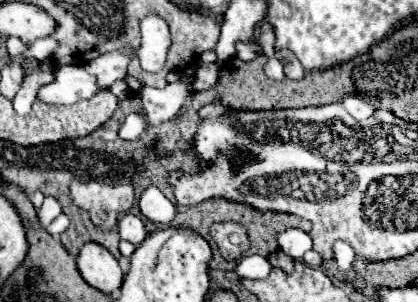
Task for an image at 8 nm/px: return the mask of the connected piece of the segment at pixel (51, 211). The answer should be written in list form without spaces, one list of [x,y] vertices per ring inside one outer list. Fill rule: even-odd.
[[[46,197],[46,199],[44,199],[44,205],[38,209],[38,217],[40,217],[40,223],[42,223],[44,227],[48,227],[60,213],[62,213],[60,203],[58,203],[54,197]]]

